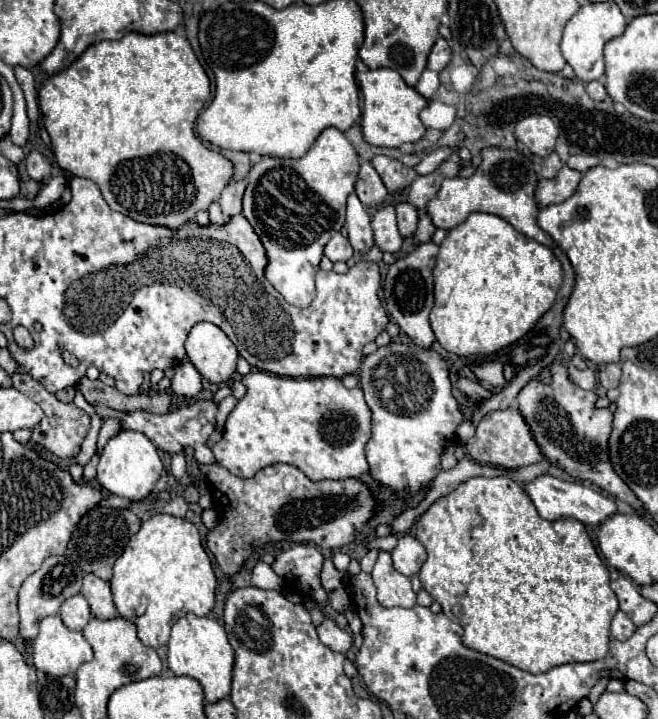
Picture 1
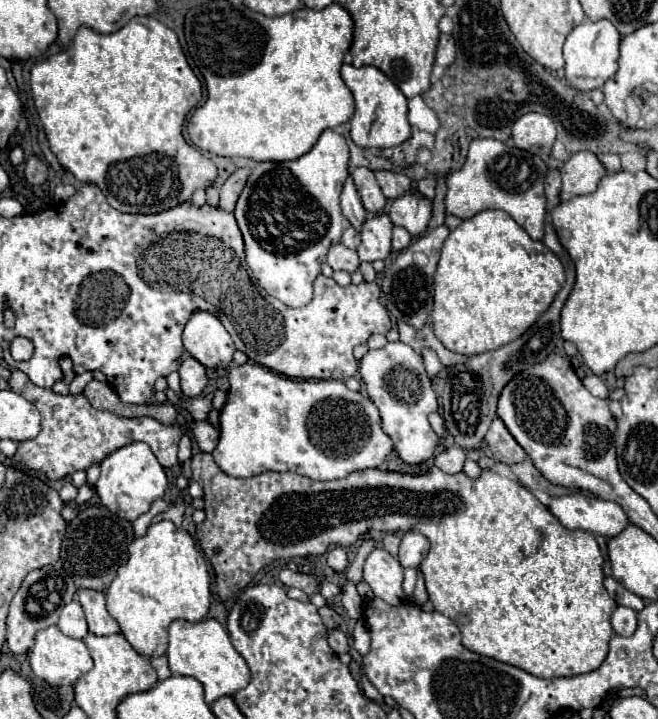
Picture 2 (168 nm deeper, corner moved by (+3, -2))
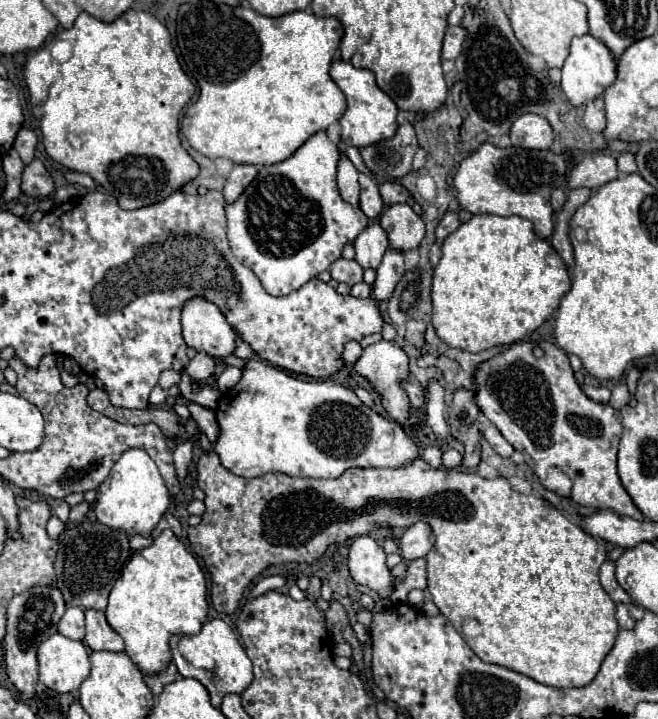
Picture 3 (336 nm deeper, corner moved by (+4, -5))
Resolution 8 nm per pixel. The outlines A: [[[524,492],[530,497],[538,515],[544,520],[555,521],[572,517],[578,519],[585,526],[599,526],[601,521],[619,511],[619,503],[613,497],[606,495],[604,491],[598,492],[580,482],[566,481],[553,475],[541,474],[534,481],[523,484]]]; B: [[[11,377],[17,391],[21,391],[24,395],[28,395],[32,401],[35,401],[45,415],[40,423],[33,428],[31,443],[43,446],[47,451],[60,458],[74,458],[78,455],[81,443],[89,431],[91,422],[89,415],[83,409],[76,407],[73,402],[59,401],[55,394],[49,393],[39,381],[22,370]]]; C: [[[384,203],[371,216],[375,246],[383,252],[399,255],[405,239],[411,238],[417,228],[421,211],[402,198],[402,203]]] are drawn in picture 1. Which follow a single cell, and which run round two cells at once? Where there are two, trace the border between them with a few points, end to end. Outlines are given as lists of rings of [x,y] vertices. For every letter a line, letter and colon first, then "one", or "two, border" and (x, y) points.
A: one
B: one
C: two, border (394, 203), (397, 229), (405, 238)

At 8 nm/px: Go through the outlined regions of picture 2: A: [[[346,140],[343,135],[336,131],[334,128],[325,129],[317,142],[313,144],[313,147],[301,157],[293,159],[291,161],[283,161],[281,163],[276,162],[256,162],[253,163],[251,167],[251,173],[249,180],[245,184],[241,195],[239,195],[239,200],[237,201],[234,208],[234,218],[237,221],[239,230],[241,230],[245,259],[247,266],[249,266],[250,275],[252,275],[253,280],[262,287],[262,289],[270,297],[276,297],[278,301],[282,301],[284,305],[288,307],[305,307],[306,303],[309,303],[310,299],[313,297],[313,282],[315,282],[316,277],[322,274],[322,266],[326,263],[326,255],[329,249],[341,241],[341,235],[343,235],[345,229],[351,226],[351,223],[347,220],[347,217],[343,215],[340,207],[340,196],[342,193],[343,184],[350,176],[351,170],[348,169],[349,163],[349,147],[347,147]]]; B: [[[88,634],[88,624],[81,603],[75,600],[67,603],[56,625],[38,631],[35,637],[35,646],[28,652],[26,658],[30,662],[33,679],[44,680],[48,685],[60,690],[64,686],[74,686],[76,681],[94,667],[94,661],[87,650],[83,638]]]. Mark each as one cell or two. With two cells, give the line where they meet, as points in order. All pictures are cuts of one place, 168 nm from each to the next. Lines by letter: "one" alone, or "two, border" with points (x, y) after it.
A: one
B: two, border (55, 626), (64, 634), (82, 640)

